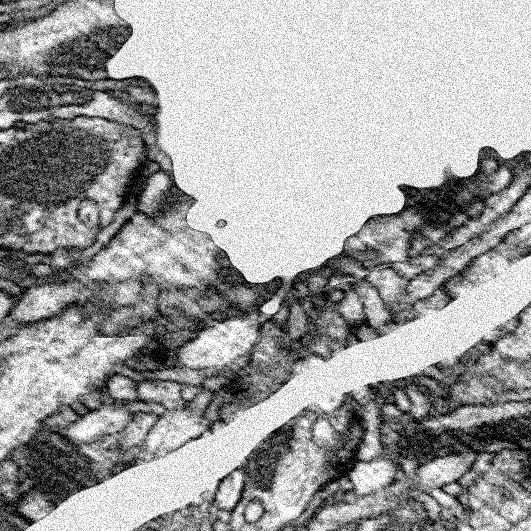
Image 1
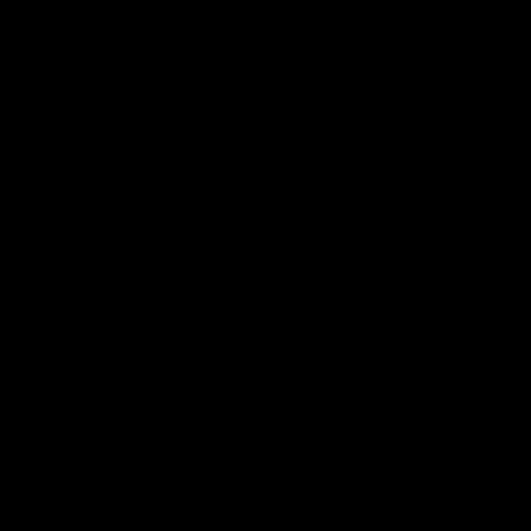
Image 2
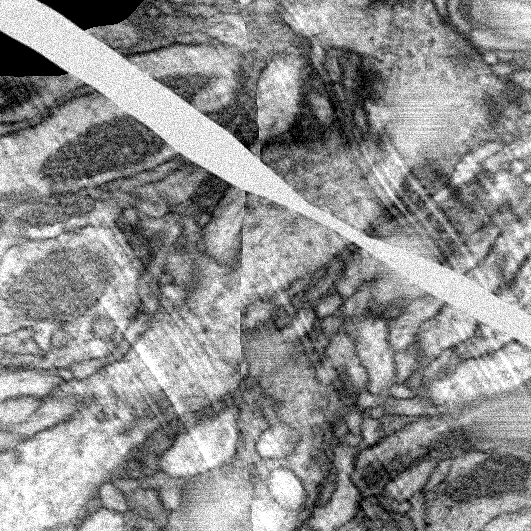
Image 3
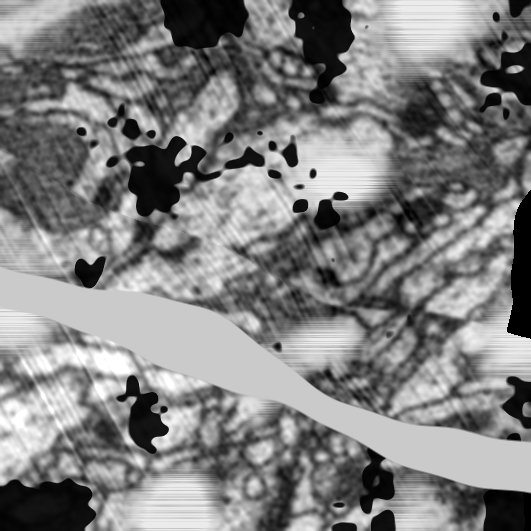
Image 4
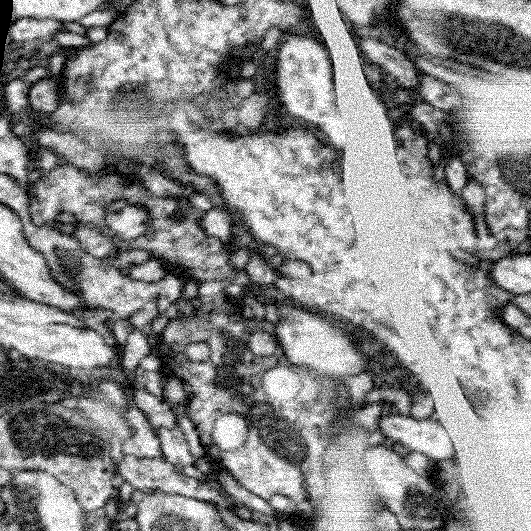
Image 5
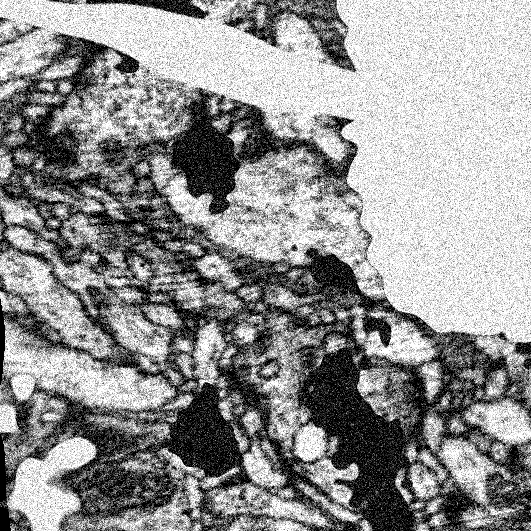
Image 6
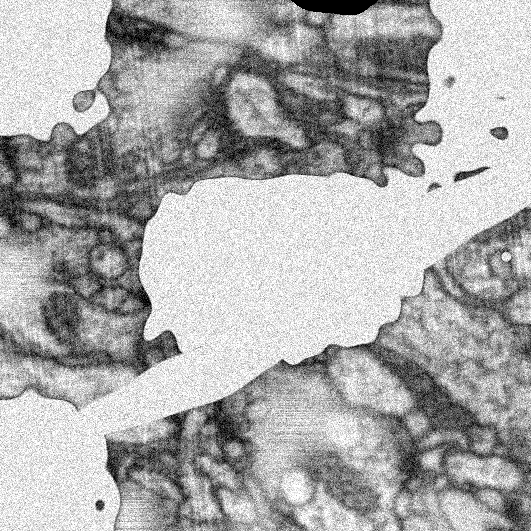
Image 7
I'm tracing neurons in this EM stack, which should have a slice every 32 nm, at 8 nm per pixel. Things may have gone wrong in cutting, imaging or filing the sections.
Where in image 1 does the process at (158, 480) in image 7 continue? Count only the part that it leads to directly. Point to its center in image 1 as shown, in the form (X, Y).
(448, 470)

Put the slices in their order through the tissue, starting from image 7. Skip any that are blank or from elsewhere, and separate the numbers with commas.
7, 5, 6, 3, 1, 4

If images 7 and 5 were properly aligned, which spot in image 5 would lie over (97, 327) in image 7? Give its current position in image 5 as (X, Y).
(106, 288)

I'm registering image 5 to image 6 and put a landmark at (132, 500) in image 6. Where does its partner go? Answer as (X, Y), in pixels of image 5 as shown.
(61, 445)

